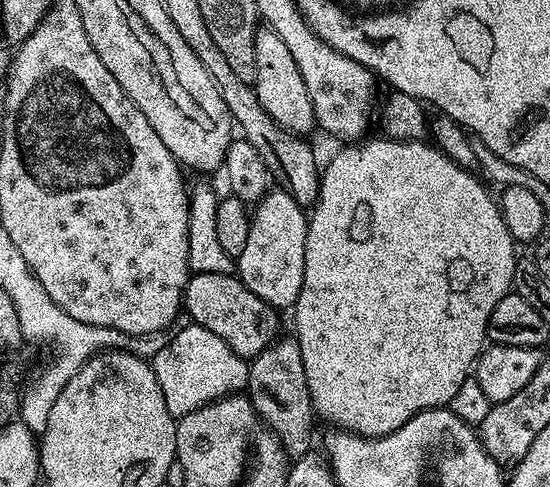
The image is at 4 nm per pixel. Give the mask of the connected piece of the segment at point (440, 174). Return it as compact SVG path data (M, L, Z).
M381 136L373 142L369 140L361 141L359 144L348 144L340 150L332 158L332 163L322 170L320 179L320 195L316 198L316 205L311 207L310 217L308 219L308 239L306 240L306 264L304 265L304 279L302 280L302 292L298 296L294 307L296 313L296 331L294 337L300 344L300 355L302 356L302 364L306 368L306 384L310 388L310 396L312 397L312 409L317 415L320 414L328 422L333 422L333 427L339 428L341 431L358 434L361 438L381 438L383 434L394 432L398 428L402 428L402 424L406 424L414 416L418 416L424 410L439 410L447 407L454 400L454 392L458 392L458 388L462 388L462 384L473 373L477 358L480 357L486 346L488 338L488 321L494 312L494 308L498 308L498 300L502 300L510 293L514 286L516 277L516 264L518 261L517 243L514 241L512 234L506 228L504 218L500 214L500 208L495 197L488 195L488 190L482 183L476 179L477 175L471 170L464 170L459 167L454 160L450 159L437 149L435 145L429 144L427 141L418 142L398 142L389 140L387 137Z

